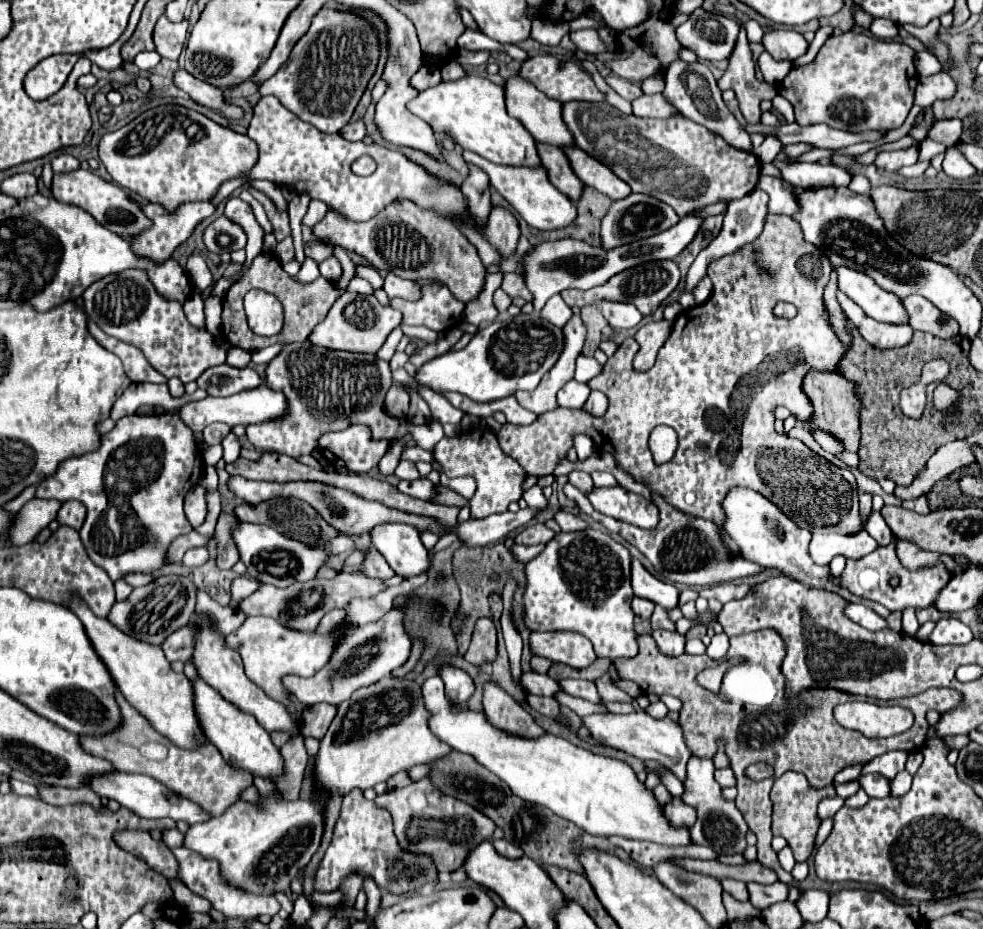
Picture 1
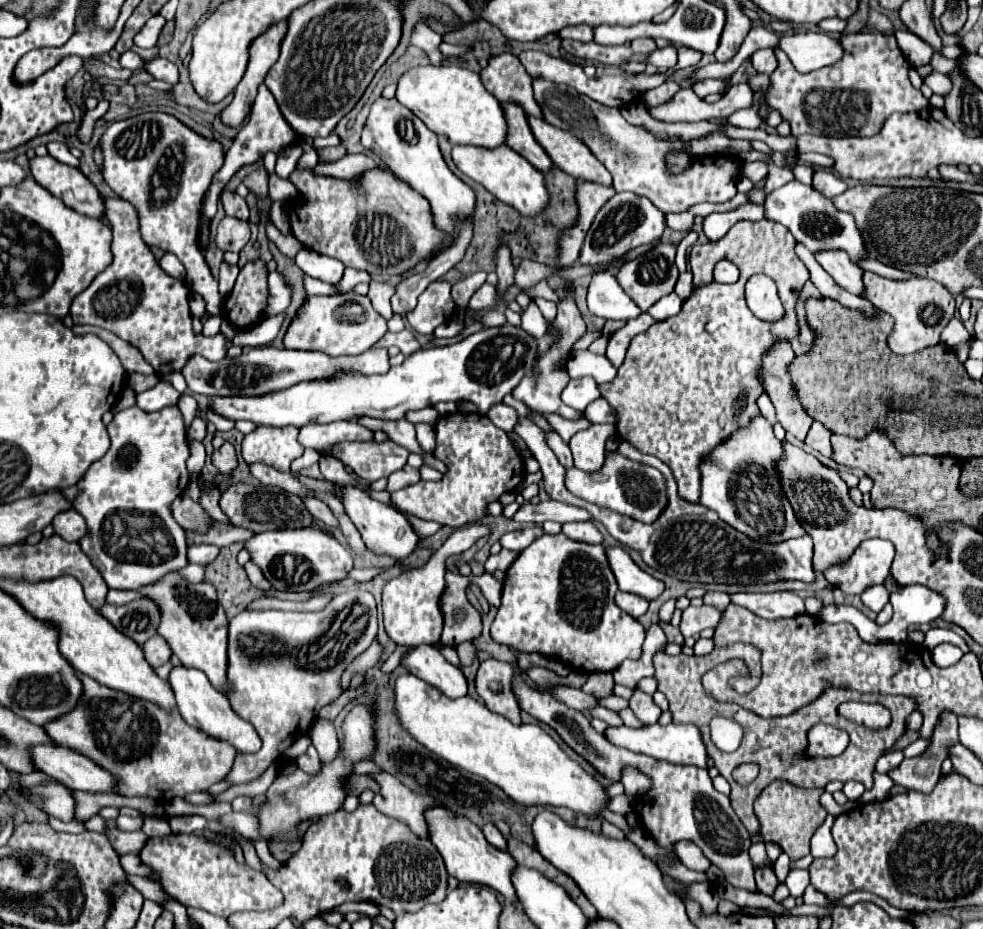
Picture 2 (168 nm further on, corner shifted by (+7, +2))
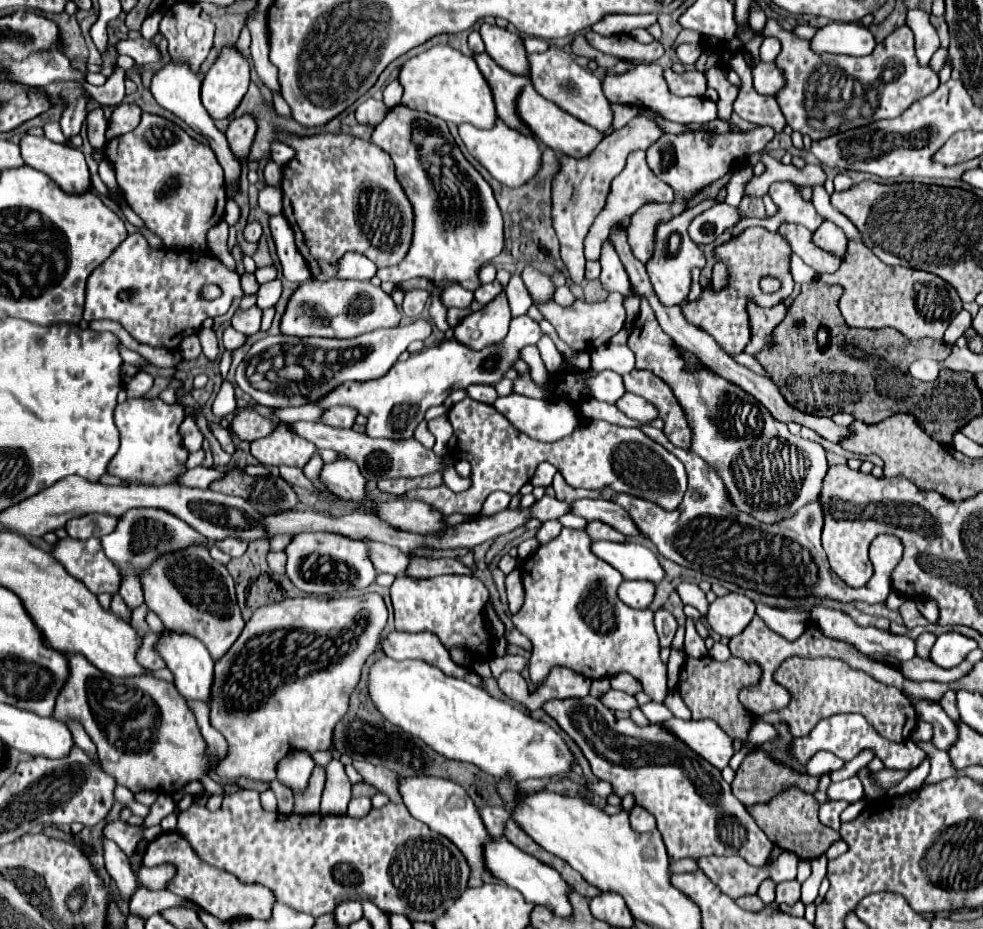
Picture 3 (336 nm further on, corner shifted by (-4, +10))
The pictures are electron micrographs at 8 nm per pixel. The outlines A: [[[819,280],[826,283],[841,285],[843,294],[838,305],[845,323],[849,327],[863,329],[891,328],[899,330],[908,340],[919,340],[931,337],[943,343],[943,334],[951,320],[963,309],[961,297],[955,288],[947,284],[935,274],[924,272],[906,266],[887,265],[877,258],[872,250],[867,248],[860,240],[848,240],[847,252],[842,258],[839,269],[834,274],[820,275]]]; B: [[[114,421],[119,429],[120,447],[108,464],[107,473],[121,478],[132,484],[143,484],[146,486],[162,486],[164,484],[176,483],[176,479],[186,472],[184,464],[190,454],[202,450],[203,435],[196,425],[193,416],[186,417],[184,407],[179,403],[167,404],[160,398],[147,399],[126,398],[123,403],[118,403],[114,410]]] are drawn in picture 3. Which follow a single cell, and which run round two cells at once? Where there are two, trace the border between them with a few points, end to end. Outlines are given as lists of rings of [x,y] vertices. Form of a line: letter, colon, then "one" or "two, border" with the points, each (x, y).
A: one
B: two, border (186, 417), (178, 425), (177, 430), (182, 445), (189, 454)

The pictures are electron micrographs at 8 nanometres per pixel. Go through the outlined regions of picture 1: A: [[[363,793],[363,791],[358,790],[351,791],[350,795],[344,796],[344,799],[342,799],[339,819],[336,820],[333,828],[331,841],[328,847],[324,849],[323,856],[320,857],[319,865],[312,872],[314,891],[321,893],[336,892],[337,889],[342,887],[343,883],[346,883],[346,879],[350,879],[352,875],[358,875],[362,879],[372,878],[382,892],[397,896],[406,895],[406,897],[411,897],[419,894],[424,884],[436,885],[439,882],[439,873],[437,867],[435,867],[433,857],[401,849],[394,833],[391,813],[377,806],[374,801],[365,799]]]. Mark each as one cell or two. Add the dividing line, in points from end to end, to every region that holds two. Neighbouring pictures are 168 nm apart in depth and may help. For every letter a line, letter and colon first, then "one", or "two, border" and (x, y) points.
A: one

